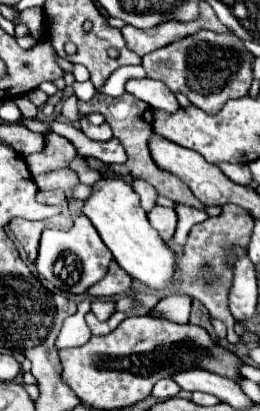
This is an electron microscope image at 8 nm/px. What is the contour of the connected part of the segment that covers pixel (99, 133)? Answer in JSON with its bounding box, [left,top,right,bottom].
[79,115,111,141]

